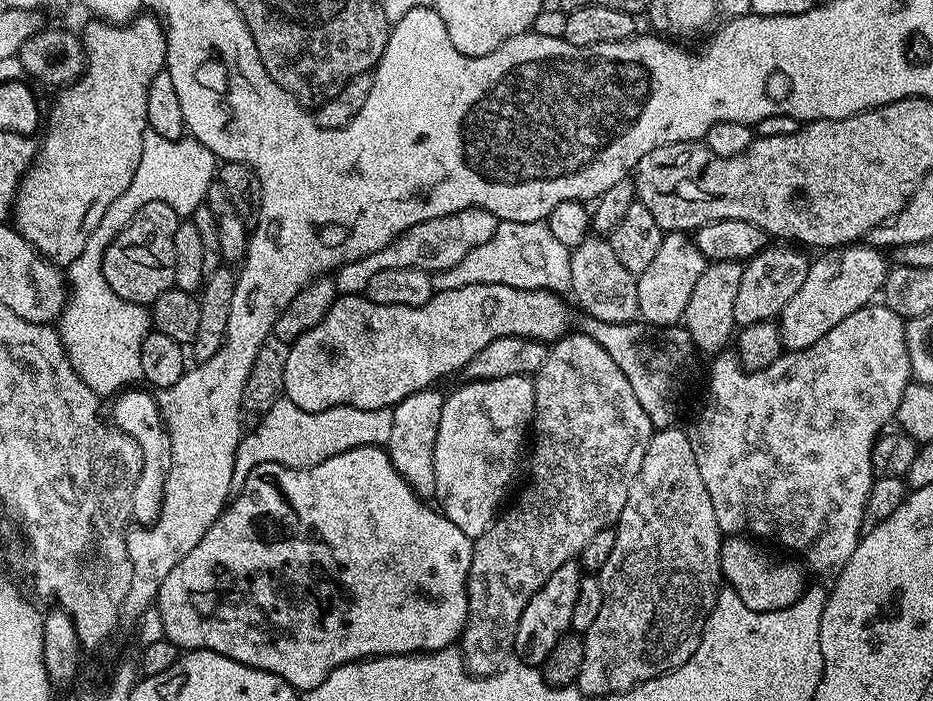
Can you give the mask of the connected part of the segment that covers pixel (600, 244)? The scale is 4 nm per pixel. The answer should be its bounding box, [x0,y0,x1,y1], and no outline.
[570,234,640,324]

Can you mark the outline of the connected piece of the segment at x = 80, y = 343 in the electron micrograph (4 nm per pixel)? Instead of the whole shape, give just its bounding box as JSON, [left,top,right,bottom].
[58,130,218,397]

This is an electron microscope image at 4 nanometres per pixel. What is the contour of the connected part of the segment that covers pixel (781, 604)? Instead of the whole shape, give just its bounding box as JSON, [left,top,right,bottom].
[720,534,806,612]

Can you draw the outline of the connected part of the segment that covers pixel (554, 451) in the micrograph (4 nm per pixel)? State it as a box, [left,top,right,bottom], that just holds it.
[458,334,654,678]

